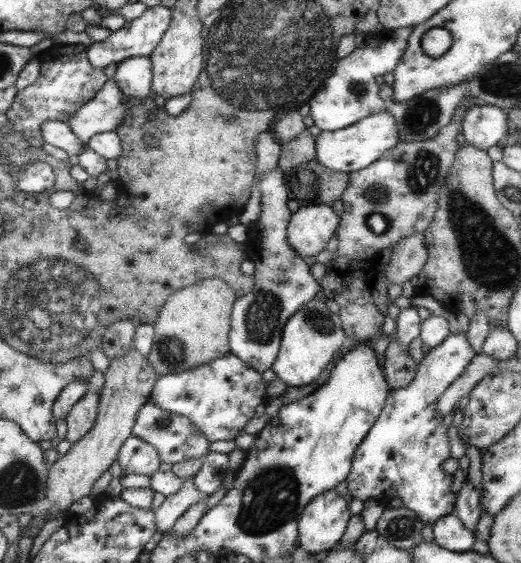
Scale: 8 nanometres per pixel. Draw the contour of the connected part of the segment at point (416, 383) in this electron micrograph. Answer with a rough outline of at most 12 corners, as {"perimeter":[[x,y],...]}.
{"perimeter":[[465,332],[389,389],[353,454],[347,492],[453,512],[438,397],[476,353]]}

